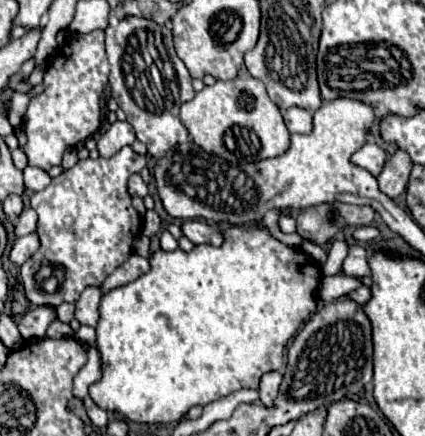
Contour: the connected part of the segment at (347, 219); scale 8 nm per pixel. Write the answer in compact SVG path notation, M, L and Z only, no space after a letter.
M324 203L302 209L296 217L296 231L308 241L324 245L332 239L338 229L346 225L368 225L376 211L370 205L346 205L346 203Z

